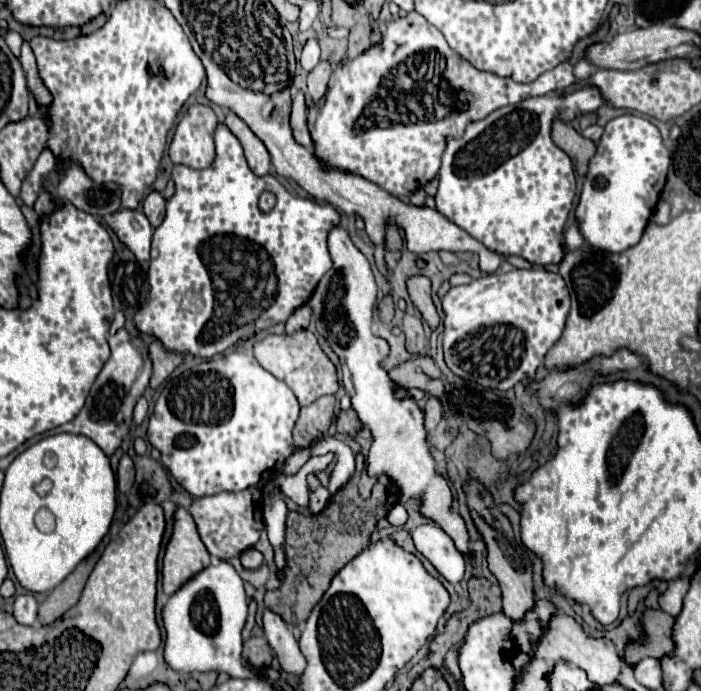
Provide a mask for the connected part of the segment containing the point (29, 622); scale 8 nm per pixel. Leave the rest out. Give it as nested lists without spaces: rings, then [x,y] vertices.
[[[23,594],[15,598],[13,618],[23,626],[33,626],[37,622],[37,600],[33,594]]]

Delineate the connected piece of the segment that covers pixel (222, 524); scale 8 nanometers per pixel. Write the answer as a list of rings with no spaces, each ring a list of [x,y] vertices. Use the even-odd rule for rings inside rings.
[[[247,488],[243,492],[219,492],[215,496],[197,498],[191,504],[191,516],[195,518],[197,530],[201,534],[203,544],[207,546],[211,556],[221,560],[229,560],[233,556],[241,556],[245,550],[253,548],[263,530],[263,516],[259,508],[259,498],[255,498],[257,488]]]

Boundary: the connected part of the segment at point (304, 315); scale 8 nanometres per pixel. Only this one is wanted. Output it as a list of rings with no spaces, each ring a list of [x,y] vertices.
[[[305,304],[303,308],[295,310],[295,312],[289,316],[289,320],[285,322],[285,332],[291,334],[291,332],[297,332],[297,330],[303,330],[303,328],[309,326],[309,322],[311,322],[311,306]]]

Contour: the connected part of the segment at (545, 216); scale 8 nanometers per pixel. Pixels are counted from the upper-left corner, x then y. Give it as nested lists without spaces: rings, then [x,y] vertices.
[[[585,86],[563,98],[559,96],[527,98],[521,100],[519,104],[497,108],[483,120],[471,122],[461,138],[447,140],[439,170],[439,190],[435,196],[437,210],[447,220],[451,220],[467,234],[483,242],[489,250],[501,256],[517,254],[535,266],[549,266],[549,264],[557,266],[567,254],[563,228],[573,208],[577,182],[571,158],[551,140],[551,122],[557,116],[569,122],[577,116],[577,112],[595,112],[601,104],[603,98],[597,92],[597,88]]]

